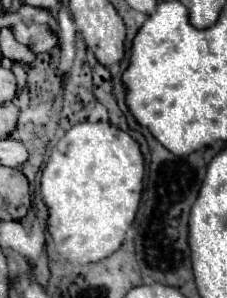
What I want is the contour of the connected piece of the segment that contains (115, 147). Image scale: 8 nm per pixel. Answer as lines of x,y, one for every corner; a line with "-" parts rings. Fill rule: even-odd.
82,121
54,147
44,173
42,197
50,207
48,231
58,253
72,265
110,257
136,217
144,179
144,155
136,139
108,121

